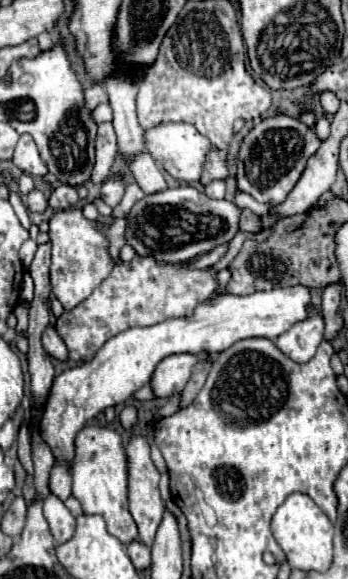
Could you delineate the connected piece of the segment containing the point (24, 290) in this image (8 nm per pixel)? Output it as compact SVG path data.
M25 272L23 282L21 282L21 300L25 300L25 302L33 300L33 280L31 280L29 272Z

